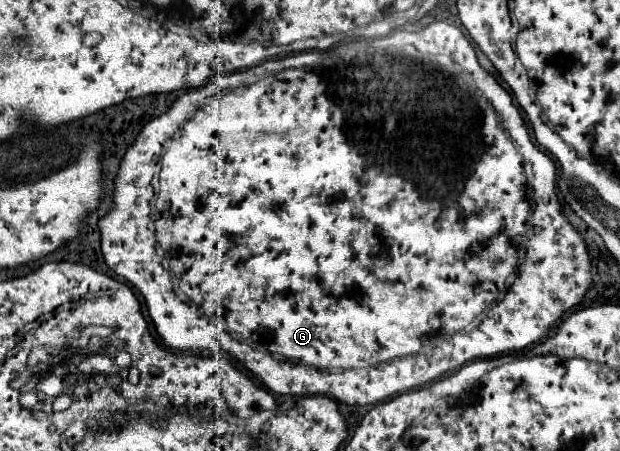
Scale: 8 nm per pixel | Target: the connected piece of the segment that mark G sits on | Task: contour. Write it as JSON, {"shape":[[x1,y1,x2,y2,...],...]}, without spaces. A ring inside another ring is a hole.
{"shape":[[433,22,433,24,429,24,429,25,428,25,428,26,427,26,427,27,425,27,425,28,424,28,424,29,422,29,422,30,419,30,419,31,416,31,416,32,407,32,407,31,404,31,404,30,402,30,402,28,403,28,403,27,402,27,402,26,401,26,401,27,399,27,399,28,396,28,396,29,395,29,395,30,393,30,393,32,390,32,390,33,389,33,389,35,387,35,387,36,383,36,383,38,374,38,374,39,371,39,371,40,358,40,358,39,353,39,353,40,357,40,357,42,346,42,346,41,343,41,343,42,345,42,345,44,339,44,339,46,337,46,337,48,333,48,333,50,329,50,329,52,301,52,301,53,297,53,297,54,296,54,296,55,289,55,289,56,287,56,287,57,285,57,285,58,282,58,282,59,276,59,276,60,270,60,270,61,266,61,266,62,264,62,264,63,262,63,262,64,260,64,260,65,258,65,258,66,255,66,255,67,252,67,252,68,248,68,248,69,246,69,246,71,245,71,245,70,237,70,237,71,240,71,240,72,235,72,235,73,233,73,233,74,226,74,226,73,224,73,224,74,215,74,215,75,214,75,214,76,213,76,213,78,211,78,211,79,210,79,210,80,209,80,209,84,207,84,207,86,205,86,205,88,201,88,201,90,191,90,191,92,187,92,187,94,191,94,191,98,189,98,189,96,187,96,187,94,183,94,183,96,181,96,181,100,179,100,179,98,177,98,177,102,175,102,175,104,173,104,173,106,171,106,171,108,169,108,169,112,167,112,167,114,163,114,163,116,159,116,159,118,155,118,155,120,151,120,151,122,149,122,149,124,145,124,145,126,143,126,143,130,141,130,141,132,139,132,139,136,137,136,137,140,135,140,135,144,133,144,133,146,131,146,131,148,129,148,129,150,127,150,127,154,125,154,125,156,123,156,123,162,121,162,121,168,119,168,119,174,117,174,117,178,115,178,115,206,113,206,113,210,111,210,111,212,109,212,109,214,107,214,107,216,103,216,103,218,101,218,101,220,99,220,99,228,101,228,101,252,103,252,103,258,105,258,105,262,107,262,107,266,109,266,109,268,111,268,111,270,113,270,113,272,115,272,115,274,117,274,117,276,119,276,119,278,123,278,123,280,127,280,127,282,129,282,129,284,131,284,131,286,135,286,135,288,137,288,137,290,139,290,139,292,141,292,141,294,143,294,143,298,145,298,145,304,147,304,147,310,149,310,149,316,151,316,151,320,153,320,153,322,155,322,155,330,157,330,157,328,159,328,159,336,161,336,161,338,163,338,163,342,165,342,165,346,167,346,167,348,171,348,171,350,177,350,177,352,191,352,191,354,199,354,199,352,205,352,205,351,207,351,207,352,209,352,209,353,210,353,210,354,211,354,211,355,214,355,214,356,217,356,217,357,226,357,226,356,229,356,229,358,233,358,233,360,237,360,237,362,241,362,241,364,243,364,243,366,245,366,245,368,247,368,247,370,249,370,249,372,251,372,251,374,253,374,253,376,255,376,255,378,257,378,257,380,259,380,259,382,261,382,261,384,263,384,263,386,265,386,265,388,267,388,267,390,271,390,271,392,273,392,273,394,291,394,291,396,311,396,311,394,323,394,323,396,329,396,329,394,331,394,331,396,333,396,333,398,335,398,335,400,339,400,339,402,345,402,345,404,377,404,377,402,385,402,385,400,387,400,387,398,391,398,391,396,395,396,395,394,401,394,401,392,407,392,407,390,411,390,411,388,417,388,417,386,423,386,423,384,427,384,427,382,431,382,431,380,437,380,437,378,439,378,439,376,441,376,441,374,445,374,445,372,451,372,451,370,457,370,457,368,461,368,461,366,463,366,463,364,465,364,465,362,469,362,469,360,475,360,475,358,480,358,480,359,485,359,485,358,489,358,489,356,495,356,495,354,505,354,505,352,515,352,515,350,523,350,523,348,525,348,525,347,526,347,526,346,529,346,529,345,530,345,530,344,535,344,535,342,539,342,539,340,543,340,543,338,545,338,545,336,547,336,547,332,549,332,549,330,551,330,551,326,553,326,553,324,555,324,555,322,557,322,557,320,559,320,559,318,561,318,561,316,563,316,563,312,565,312,565,310,569,310,569,308,571,308,571,306,575,306,575,304,579,304,579,303,580,303,580,302,581,302,581,301,582,301,582,299,583,299,583,296,584,296,584,295,585,295,585,293,586,293,586,292,587,292,587,290,588,290,588,288,589,288,589,284,591,284,591,274,589,274,589,268,591,268,591,262,589,262,589,254,587,254,587,246,585,246,585,240,583,240,583,238,581,238,581,236,579,236,579,232,577,232,577,230,575,230,575,228,573,228,573,226,571,226,571,224,569,224,569,222,567,222,567,220,565,220,565,216,563,216,563,214,561,214,561,204,559,204,559,198,557,198,557,192,555,192,555,184,553,184,553,182,555,182,555,172,557,172,557,168,555,168,555,162,553,162,553,160,551,160,551,158,549,158,549,156,547,156,547,154,544,154,544,153,543,153,543,152,541,152,541,151,540,151,540,150,539,150,539,148,538,148,538,147,537,147,537,146,536,146,536,145,535,145,535,143,533,143,533,142,531,142,531,140,529,140,529,134,527,134,527,128,525,128,525,124,523,124,523,120,521,120,521,114,519,114,519,110,517,110,517,108,515,108,515,106,513,106,513,104,511,104,511,96,509,96,509,94,507,94,507,92,505,92,505,90,503,90,503,88,501,88,501,86,499,86,499,84,497,84,497,82,495,82,495,78,493,78,493,76,491,76,491,74,487,74,487,72,485,72,485,70,483,70,483,68,481,68,481,66,479,66,479,62,477,62,477,56,475,56,475,50,473,50,473,46,471,46,471,44,469,44,469,42,467,42,467,38,465,38,465,36,463,36,463,32,461,32,461,30,459,30,459,28,455,28,455,26,451,26,451,24,445,24,445,22],[461,66,463,66,463,68,465,68,465,70,467,70,467,72,469,72,469,74,471,74,471,76,473,76,473,82,475,82,475,84,477,84,477,88,479,88,479,90,481,90,481,92,483,92,483,94,485,94,485,98,489,98,489,100,485,100,485,98,483,98,483,94,481,94,481,92,479,92,479,90,477,90,477,88,475,88,475,86,473,86,473,84,471,84,471,78,469,78,469,76,467,76,467,74,465,74,465,72,463,72,463,70,461,70],[159,186,161,186,161,194,171,194,171,208,167,208,167,210,163,210,163,212,161,212,161,218,159,218,159,228,161,228,161,230,163,230,163,232,169,232,169,234,171,234,171,236,161,236,161,238,165,238,165,240,163,240,163,242,161,242,161,246,163,246,163,248,165,248,165,256,167,256,167,258,169,258,169,266,171,266,171,272,173,272,173,274,175,274,175,278,177,278,177,282,179,282,179,290,177,290,177,292,175,292,175,284,173,284,173,276,171,276,171,274,169,274,169,272,167,272,167,270,165,270,165,268,163,268,163,266,161,266,161,260,159,260,159,256,157,256,157,252,155,252,155,244,157,244,157,240,155,240,155,232,153,232,153,230,151,230,151,228,149,228,149,222,151,222,151,217,152,217,152,222,155,222,155,202,157,202,157,196,159,196],[465,208,469,208,469,264,467,264,467,246,465,246,465,244,463,244,463,242,465,242,465,232,467,232,467,218,465,218,465,212,467,212,467,210,465,210],[522,253,525,253,525,261,524,261,524,262,523,262,523,264,521,264,521,270,519,270,519,272,517,272,517,270,518,270,518,267,519,267,519,265,520,265,520,263,521,263,521,261,520,261,520,258,521,258,521,257,522,257],[516,272,517,272,517,278,515,278,515,282,513,282,513,284,511,284,511,288,509,288,509,290,507,290,507,278,509,278,509,276,513,276,513,274,516,274],[397,336,399,336,399,338,401,338,401,342,399,342,399,344,401,344,401,346,397,346,397,348,395,348,395,344,397,344,397,342,395,342,395,338,397,338]]}

